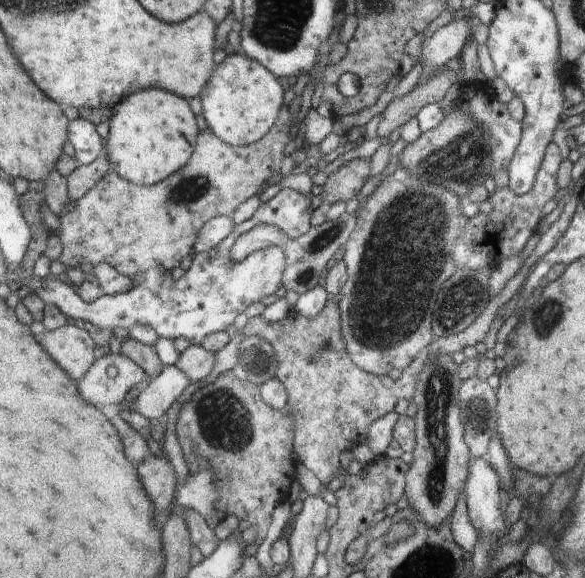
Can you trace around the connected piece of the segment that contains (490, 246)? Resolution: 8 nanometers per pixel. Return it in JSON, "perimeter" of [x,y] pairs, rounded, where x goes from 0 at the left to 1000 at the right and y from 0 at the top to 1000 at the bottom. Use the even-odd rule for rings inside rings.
{"perimeter":[[[938,247],[908,330],[884,337],[868,320],[848,324],[834,341],[843,355],[841,365],[819,367],[810,375],[802,375],[802,382],[791,389],[790,407],[785,407],[783,420],[778,420],[778,455],[785,462],[805,462],[812,469],[832,462],[836,472],[843,472],[863,448],[874,448],[880,441],[891,441],[892,448],[901,420],[908,420],[908,413],[923,405],[921,393],[928,393],[928,377],[935,374],[928,372],[928,358],[942,344],[956,346],[962,334],[956,325],[956,296],[962,296],[962,277],[969,273],[959,268],[959,258],[950,247]]]}

